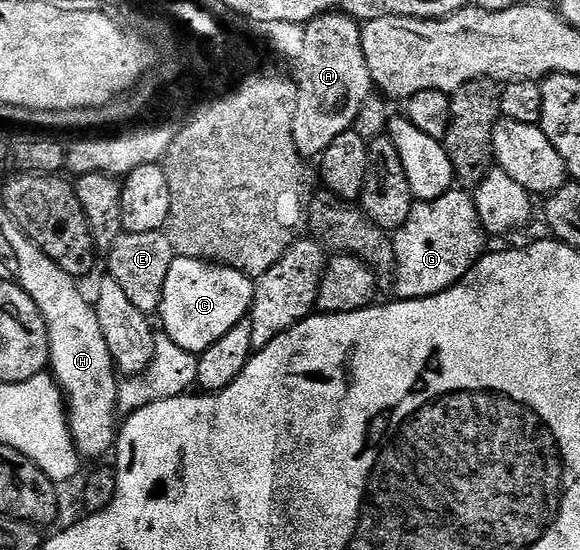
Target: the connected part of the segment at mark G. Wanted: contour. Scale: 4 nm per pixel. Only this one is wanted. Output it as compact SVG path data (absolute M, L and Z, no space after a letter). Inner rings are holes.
M452 188L441 197L428 202L415 203L404 226L393 235L396 282L395 297L401 300L419 300L432 297L452 287L458 280L465 279L475 264L485 255L484 246L488 241L476 212L473 197L463 189Z

